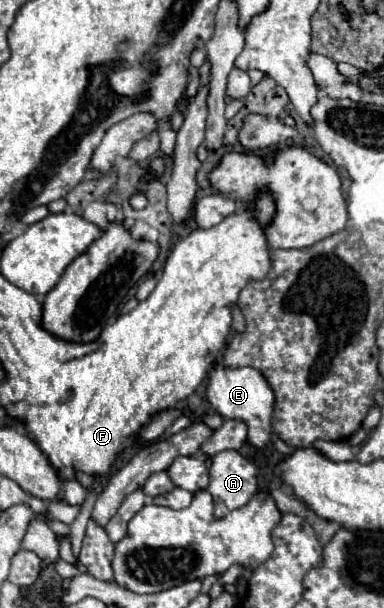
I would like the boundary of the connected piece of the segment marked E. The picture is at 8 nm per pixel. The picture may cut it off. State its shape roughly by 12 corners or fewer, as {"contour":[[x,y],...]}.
{"contour":[[216,365],[208,401],[268,447],[274,393],[254,367]]}

